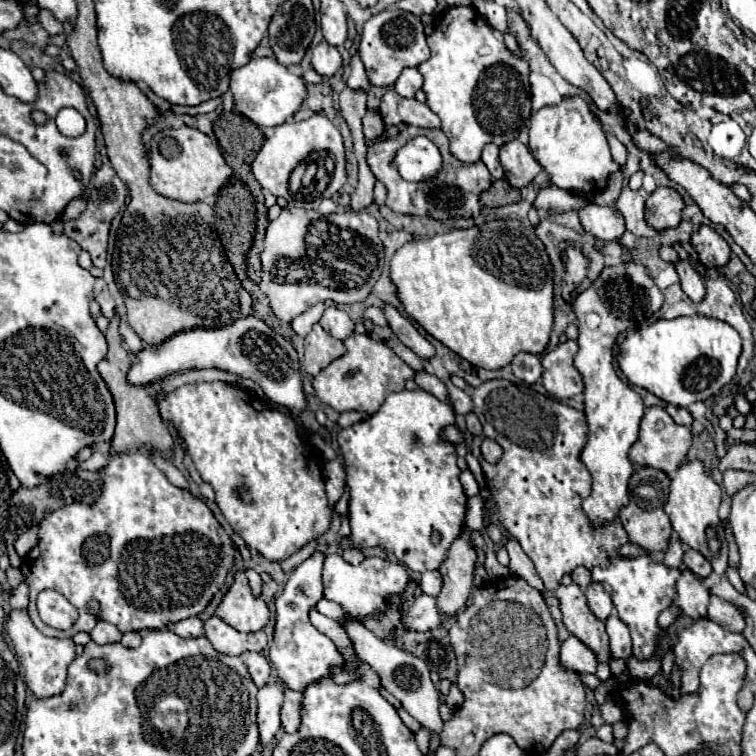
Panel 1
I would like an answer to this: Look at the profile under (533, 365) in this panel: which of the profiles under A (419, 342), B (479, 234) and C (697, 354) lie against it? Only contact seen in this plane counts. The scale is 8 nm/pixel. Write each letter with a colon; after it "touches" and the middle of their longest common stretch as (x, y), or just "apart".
A: apart
B: touches (523, 351)
C: apart

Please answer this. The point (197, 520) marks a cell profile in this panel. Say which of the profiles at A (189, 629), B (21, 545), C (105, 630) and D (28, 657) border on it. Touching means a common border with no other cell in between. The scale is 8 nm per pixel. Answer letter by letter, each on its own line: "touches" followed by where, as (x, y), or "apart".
A: touches (182, 619)
B: touches (36, 545)
C: touches (108, 622)
D: touches (42, 632)

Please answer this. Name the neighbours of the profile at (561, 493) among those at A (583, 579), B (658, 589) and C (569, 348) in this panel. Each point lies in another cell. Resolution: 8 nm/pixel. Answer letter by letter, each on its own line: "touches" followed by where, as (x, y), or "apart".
A: touches (582, 566)
B: touches (605, 564)
C: touches (555, 398)

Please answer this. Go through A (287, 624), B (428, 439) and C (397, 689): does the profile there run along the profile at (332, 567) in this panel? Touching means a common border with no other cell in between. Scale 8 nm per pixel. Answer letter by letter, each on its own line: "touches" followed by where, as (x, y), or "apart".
A: touches (321, 576)
B: touches (403, 565)
C: touches (342, 608)

